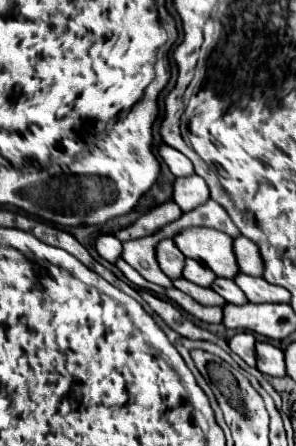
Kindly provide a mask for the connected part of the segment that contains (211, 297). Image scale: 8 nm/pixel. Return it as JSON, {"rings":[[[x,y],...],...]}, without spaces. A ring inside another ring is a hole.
{"rings":[[[177,278],[177,280],[173,280],[173,284],[175,284],[177,290],[183,290],[185,294],[189,294],[193,300],[197,300],[203,306],[225,306],[227,304],[227,300],[219,298],[219,294],[215,290],[197,286],[197,284],[193,284],[193,282],[185,280],[185,278]]]}

